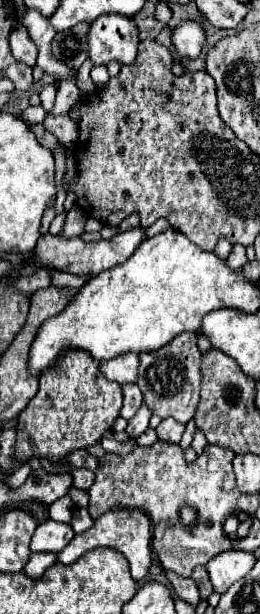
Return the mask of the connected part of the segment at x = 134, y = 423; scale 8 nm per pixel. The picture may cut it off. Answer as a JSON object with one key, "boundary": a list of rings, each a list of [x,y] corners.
{"boundary":[[[142,404],[142,408],[138,410],[138,414],[128,422],[128,428],[126,428],[126,434],[130,438],[138,438],[140,434],[144,434],[148,430],[148,420],[150,420],[152,412]]]}

